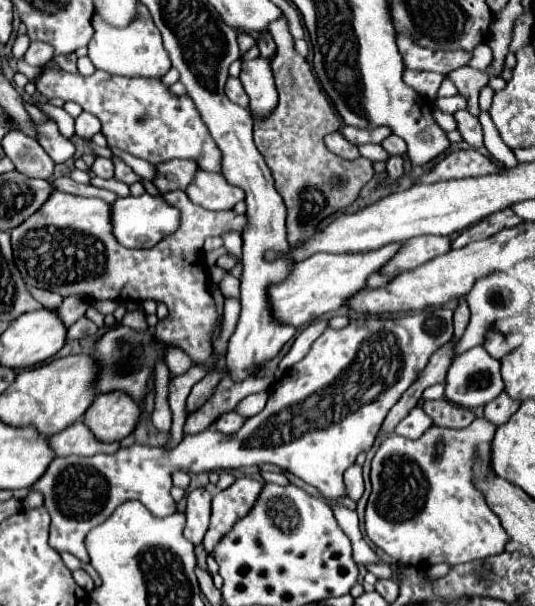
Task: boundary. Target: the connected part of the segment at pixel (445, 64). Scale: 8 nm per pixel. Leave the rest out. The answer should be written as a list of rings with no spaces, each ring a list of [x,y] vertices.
[[[398,35],[398,49],[404,57],[406,69],[420,69],[420,71],[436,71],[440,75],[448,75],[450,71],[464,67],[470,59],[468,51],[430,51],[418,47],[412,39]]]

